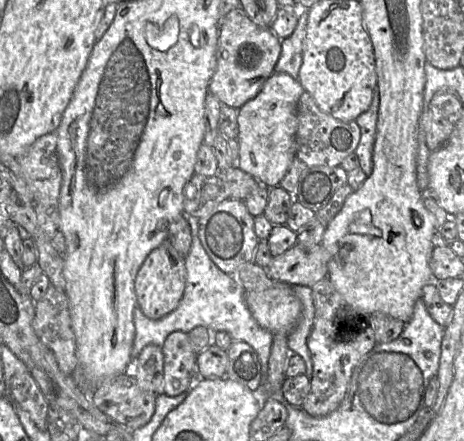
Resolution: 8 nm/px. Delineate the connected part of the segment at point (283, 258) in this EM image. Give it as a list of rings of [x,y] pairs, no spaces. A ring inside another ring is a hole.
[[[296,243],[283,254],[272,258],[266,270],[275,281],[312,287],[328,277],[329,259],[330,254],[321,244],[306,248]]]

